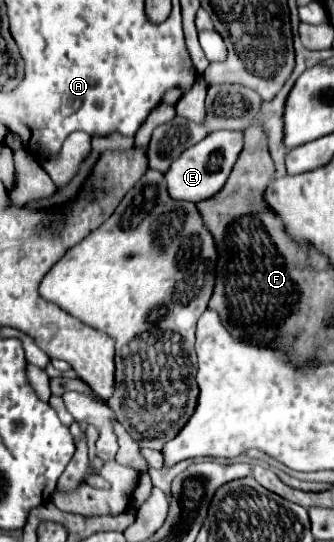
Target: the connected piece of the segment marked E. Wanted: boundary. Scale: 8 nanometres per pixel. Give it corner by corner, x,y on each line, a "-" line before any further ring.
214,131
206,135
200,143
186,149
166,171
166,185
170,197
178,201
204,201
208,197
214,197
216,191
220,191
242,151
244,135
240,131

